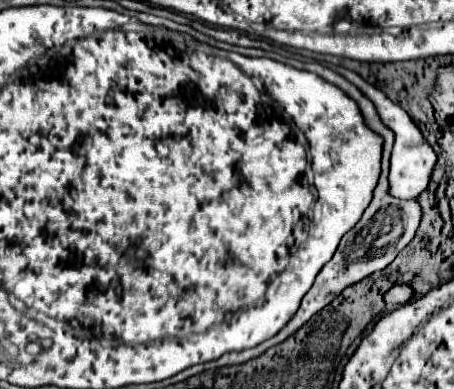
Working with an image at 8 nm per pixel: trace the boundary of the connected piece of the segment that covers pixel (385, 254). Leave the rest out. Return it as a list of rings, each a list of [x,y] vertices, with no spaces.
[[[274,54],[272,56],[283,63],[294,66],[294,68],[300,68],[300,70],[306,70],[306,72],[314,72],[316,76],[324,78],[324,80],[330,82],[330,84],[336,84],[340,90],[344,90],[344,92],[358,104],[358,108],[360,108],[360,112],[362,112],[362,116],[364,116],[364,120],[366,120],[366,126],[368,126],[372,132],[378,132],[378,134],[384,138],[382,172],[380,172],[378,186],[374,188],[374,198],[372,198],[370,206],[364,210],[364,214],[362,214],[362,218],[358,220],[358,224],[356,224],[350,232],[346,232],[346,234],[342,236],[342,240],[340,240],[340,244],[338,244],[338,250],[336,250],[336,254],[332,256],[330,264],[326,264],[326,266],[322,268],[322,272],[318,272],[318,280],[314,280],[310,292],[306,292],[306,296],[302,298],[302,304],[300,304],[298,312],[288,320],[288,324],[286,324],[276,336],[268,338],[266,342],[262,342],[262,344],[258,344],[258,346],[254,346],[254,348],[242,350],[242,352],[228,352],[228,354],[222,354],[218,360],[206,364],[206,368],[218,368],[218,366],[228,366],[228,364],[242,364],[242,362],[248,362],[250,358],[256,358],[256,356],[260,356],[262,352],[266,352],[270,346],[276,346],[276,344],[284,342],[284,340],[286,340],[288,336],[292,336],[304,322],[308,322],[316,312],[320,312],[324,306],[328,306],[344,288],[356,284],[358,280],[362,280],[362,278],[366,278],[366,276],[370,276],[370,274],[374,274],[374,272],[384,270],[384,268],[398,256],[398,252],[414,238],[414,232],[416,232],[416,228],[418,228],[418,224],[420,224],[420,216],[422,216],[420,206],[418,206],[416,200],[396,200],[396,198],[392,198],[392,196],[388,194],[388,168],[390,168],[390,152],[392,152],[392,144],[394,144],[394,134],[392,134],[392,130],[388,130],[388,128],[380,122],[380,118],[378,118],[376,110],[374,110],[374,104],[372,104],[358,88],[352,88],[352,84],[350,84],[346,78],[342,78],[340,74],[336,74],[336,72],[332,72],[332,70],[328,70],[328,68],[324,68],[324,66],[320,66],[318,62],[304,64],[304,62],[298,62],[298,60],[290,57],[283,58],[280,54]]]

